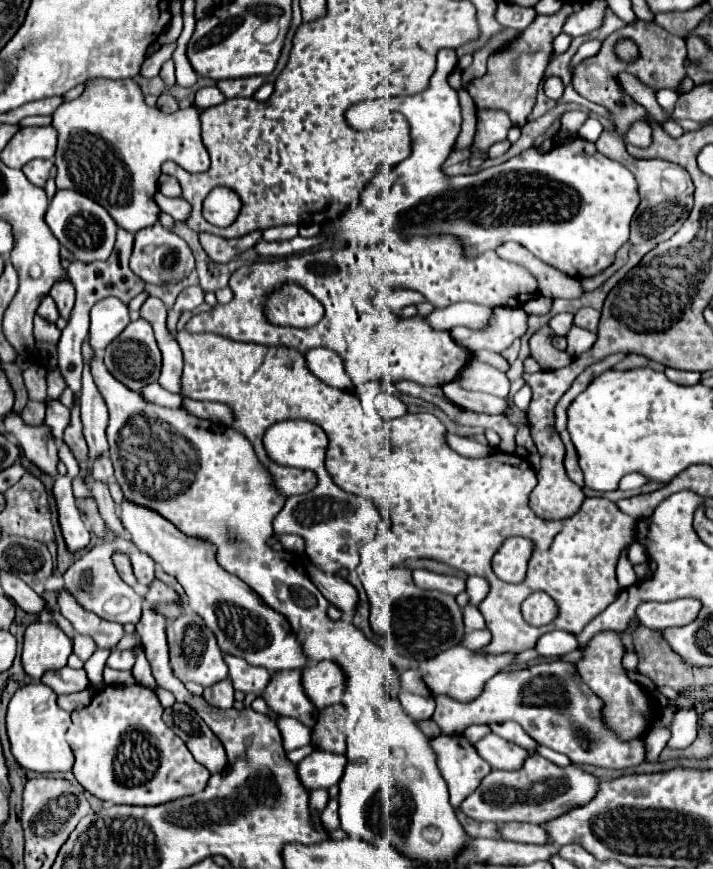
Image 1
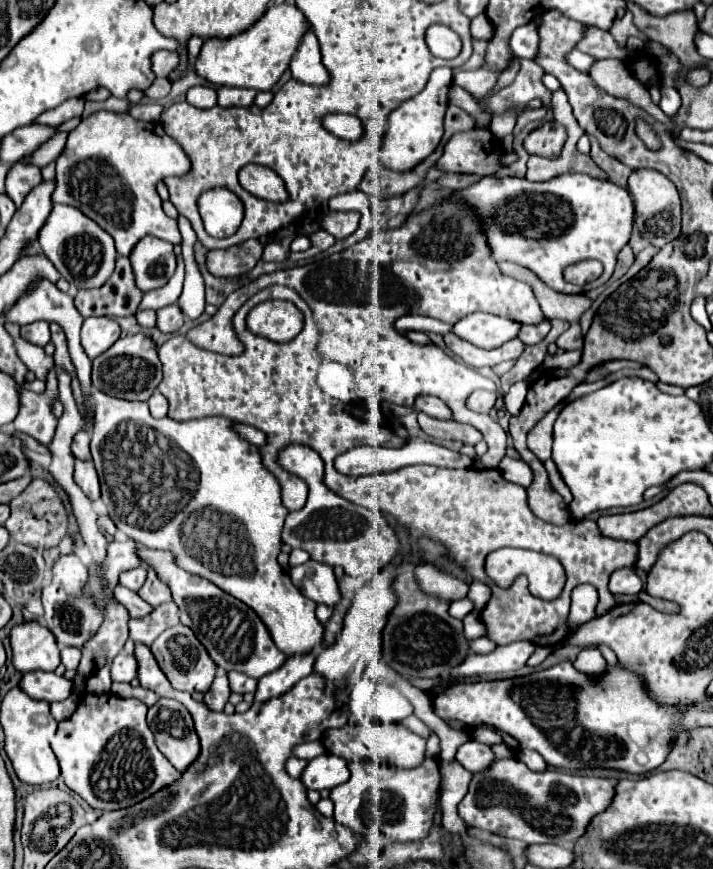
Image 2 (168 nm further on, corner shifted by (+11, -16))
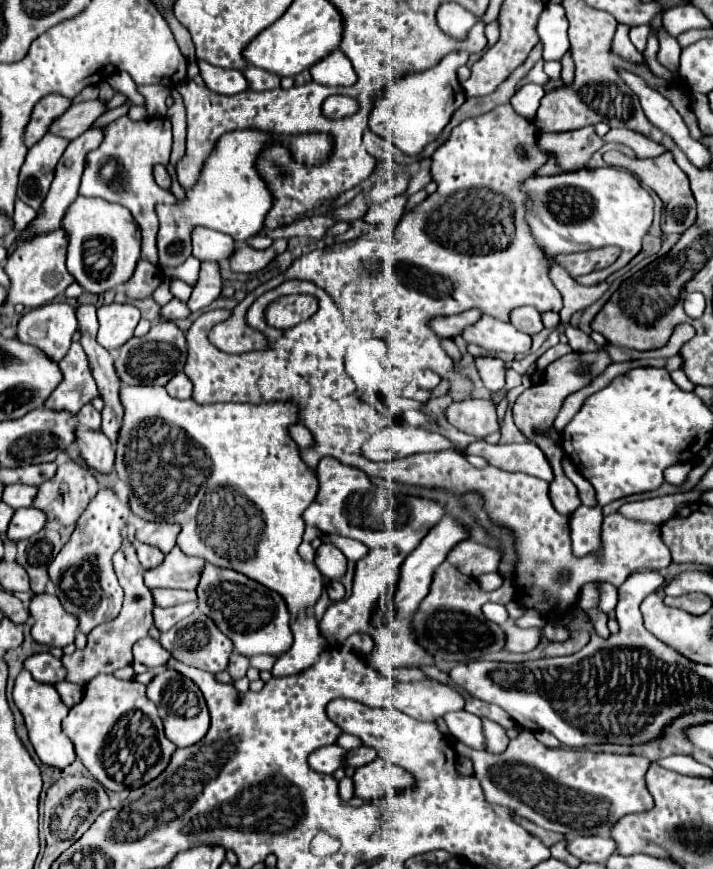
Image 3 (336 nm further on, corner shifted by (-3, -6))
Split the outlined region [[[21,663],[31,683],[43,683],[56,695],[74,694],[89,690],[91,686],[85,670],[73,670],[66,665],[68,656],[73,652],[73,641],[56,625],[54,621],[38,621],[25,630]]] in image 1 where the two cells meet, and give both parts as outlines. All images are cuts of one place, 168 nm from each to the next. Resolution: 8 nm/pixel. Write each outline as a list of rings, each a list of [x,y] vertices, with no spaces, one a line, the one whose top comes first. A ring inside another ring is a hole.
[[[38,621],[25,630],[21,663],[31,683],[41,683],[44,673],[67,666],[73,641],[54,621]]]
[[[68,665],[60,670],[44,673],[41,683],[52,688],[56,695],[83,692],[91,686],[85,670],[73,670]]]

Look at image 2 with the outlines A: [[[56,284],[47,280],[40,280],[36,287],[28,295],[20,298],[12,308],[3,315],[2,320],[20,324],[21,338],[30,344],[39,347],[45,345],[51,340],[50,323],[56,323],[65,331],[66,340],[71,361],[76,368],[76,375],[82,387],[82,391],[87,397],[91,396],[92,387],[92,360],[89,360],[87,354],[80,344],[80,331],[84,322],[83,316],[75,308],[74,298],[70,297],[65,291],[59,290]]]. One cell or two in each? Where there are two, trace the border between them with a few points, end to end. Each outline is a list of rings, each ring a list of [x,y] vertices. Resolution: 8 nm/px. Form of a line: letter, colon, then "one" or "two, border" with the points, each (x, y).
A: two, border (50, 322), (41, 319), (20, 325)

